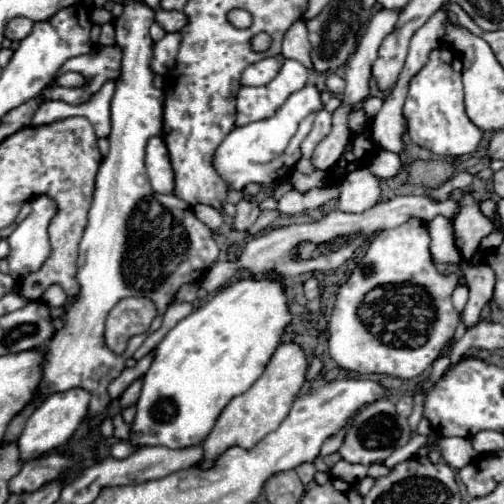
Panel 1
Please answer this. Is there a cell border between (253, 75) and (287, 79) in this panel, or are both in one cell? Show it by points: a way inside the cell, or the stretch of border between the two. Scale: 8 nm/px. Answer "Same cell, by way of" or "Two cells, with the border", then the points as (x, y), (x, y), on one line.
Two cells, with the border (242, 86), (256, 87), (267, 85), (267, 83), (270, 83), (279, 74), (279, 71), (281, 70), (281, 67), (283, 66), (283, 63), (286, 60)

